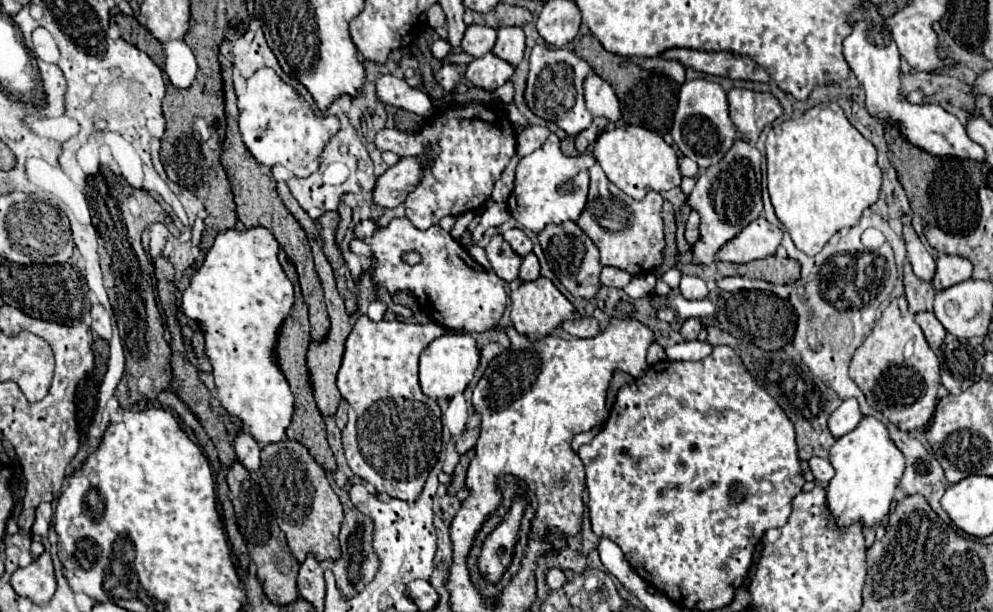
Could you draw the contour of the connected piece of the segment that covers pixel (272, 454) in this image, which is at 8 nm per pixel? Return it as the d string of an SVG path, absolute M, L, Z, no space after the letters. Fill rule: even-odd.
M292 439L268 443L262 449L262 463L256 471L256 481L298 561L304 561L306 553L314 553L318 561L338 559L338 525L342 523L342 505L338 495L332 491L324 469L310 457L304 445Z

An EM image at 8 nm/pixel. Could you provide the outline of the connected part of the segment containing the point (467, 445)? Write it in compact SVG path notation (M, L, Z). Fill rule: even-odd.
M478 427L472 429L472 431L464 431L462 437L456 441L456 451L460 455L464 455L466 451L470 451L476 445L476 441L478 441Z

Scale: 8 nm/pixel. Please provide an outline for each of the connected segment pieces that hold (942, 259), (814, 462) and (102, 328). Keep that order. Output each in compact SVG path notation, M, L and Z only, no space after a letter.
M940 255L936 259L936 273L932 277L932 285L936 291L948 289L956 283L968 281L972 277L972 265L964 257L954 257L954 255Z
M810 457L808 465L810 465L810 471L814 473L814 479L816 479L818 483L828 483L828 481L834 477L834 467L830 465L828 459Z
M100 303L92 307L92 331L102 339L110 339L110 335L112 335L110 315L106 313L106 309Z

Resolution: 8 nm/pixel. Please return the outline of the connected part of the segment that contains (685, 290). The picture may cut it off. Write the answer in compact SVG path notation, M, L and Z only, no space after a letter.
M682 275L680 291L686 299L704 299L708 295L706 281L700 277L690 277L690 275Z

